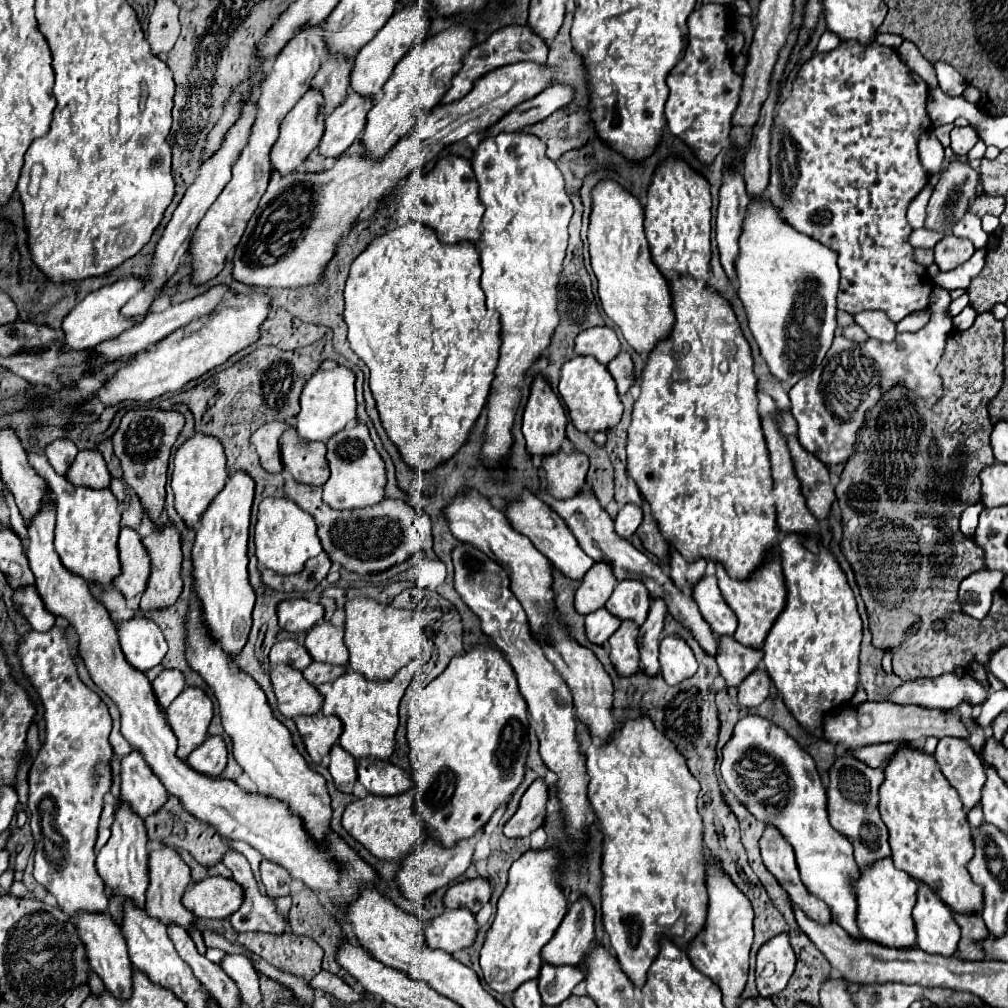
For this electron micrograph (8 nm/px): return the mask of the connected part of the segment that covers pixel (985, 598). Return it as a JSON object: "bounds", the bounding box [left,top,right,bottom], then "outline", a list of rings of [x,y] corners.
{"bounds":[959,571,1003,619],"outline":[[[975,571],[969,577],[965,577],[959,585],[959,601],[963,613],[983,619],[993,601],[993,593],[1001,587],[1003,573],[1001,571]]]}

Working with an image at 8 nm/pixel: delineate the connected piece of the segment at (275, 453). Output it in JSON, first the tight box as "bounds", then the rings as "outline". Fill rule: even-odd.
{"bounds":[251,421,289,473],"outline":[[[273,421],[273,423],[261,425],[259,431],[251,437],[251,443],[255,445],[255,449],[259,453],[261,465],[269,473],[281,473],[283,471],[281,451],[279,451],[279,437],[287,429],[289,429],[289,423],[285,423],[285,421]]]}

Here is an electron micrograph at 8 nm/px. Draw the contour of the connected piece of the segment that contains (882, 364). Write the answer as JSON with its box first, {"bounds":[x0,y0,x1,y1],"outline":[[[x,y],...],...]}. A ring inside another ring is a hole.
{"bounds":[789,285,953,465],"outline":[[[935,285],[927,307],[931,311],[929,323],[915,333],[897,333],[893,343],[877,339],[855,343],[837,331],[825,361],[789,391],[791,413],[799,425],[797,437],[809,453],[825,465],[845,463],[851,455],[857,429],[865,423],[865,411],[897,383],[905,383],[909,389],[917,391],[929,405],[941,397],[941,379],[935,367],[943,355],[945,339],[953,331],[953,317],[949,315],[951,301],[949,291]]]}

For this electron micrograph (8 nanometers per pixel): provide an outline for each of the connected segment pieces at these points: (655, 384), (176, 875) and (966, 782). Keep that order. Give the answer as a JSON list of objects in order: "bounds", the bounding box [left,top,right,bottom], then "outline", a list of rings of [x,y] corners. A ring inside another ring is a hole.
[{"bounds":[627,271,779,579],"outline":[[[685,271],[671,279],[669,293],[675,323],[667,339],[661,339],[647,355],[641,395],[635,401],[633,421],[627,431],[627,473],[649,501],[661,535],[671,547],[687,561],[699,557],[719,561],[731,577],[747,579],[761,565],[767,549],[779,543],[771,461],[757,411],[757,377],[751,347],[731,303],[711,285],[697,285]],[[723,361],[727,361],[727,371],[721,371]]]},{"bounds":[145,843,193,929],"outline":[[[161,843],[159,847],[151,849],[151,853],[149,853],[149,887],[147,887],[147,901],[145,901],[147,913],[151,917],[161,919],[163,923],[177,923],[187,929],[189,923],[193,921],[193,915],[181,903],[181,895],[185,893],[185,887],[189,883],[191,883],[189,867],[173,847]]]},{"bounds":[935,737,985,809],"outline":[[[943,737],[935,749],[935,759],[961,797],[965,809],[971,809],[981,801],[981,787],[985,783],[983,763],[969,747],[967,739]]]}]

